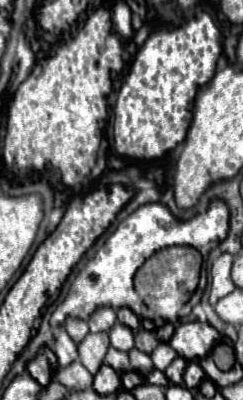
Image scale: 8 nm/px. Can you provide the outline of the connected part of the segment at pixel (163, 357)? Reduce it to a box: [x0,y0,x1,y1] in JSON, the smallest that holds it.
[150,343,178,371]

